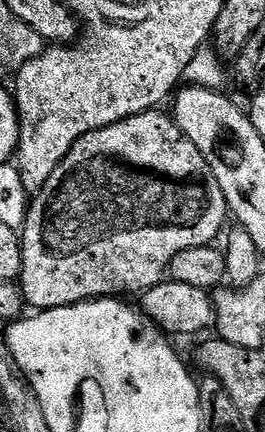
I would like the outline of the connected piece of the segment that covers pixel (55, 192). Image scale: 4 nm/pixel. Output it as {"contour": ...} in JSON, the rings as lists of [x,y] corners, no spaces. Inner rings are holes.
{"contour":[[[165,111],[140,113],[131,119],[123,119],[119,123],[111,123],[107,127],[83,135],[73,144],[73,150],[59,163],[59,167],[51,171],[47,183],[43,183],[41,190],[32,194],[25,227],[19,233],[23,255],[19,284],[21,294],[25,296],[26,306],[40,311],[71,307],[84,301],[96,301],[102,297],[117,299],[125,295],[121,293],[144,295],[148,289],[166,280],[171,259],[175,259],[179,251],[187,251],[191,247],[213,245],[216,242],[216,237],[220,235],[221,228],[225,225],[225,217],[227,221],[230,216],[227,203],[223,199],[223,191],[219,191],[219,179],[215,179],[207,159],[199,155],[199,147],[195,147],[195,143],[187,139],[187,135],[177,125],[176,120],[168,112],[165,112],[166,114],[161,112]]]}

